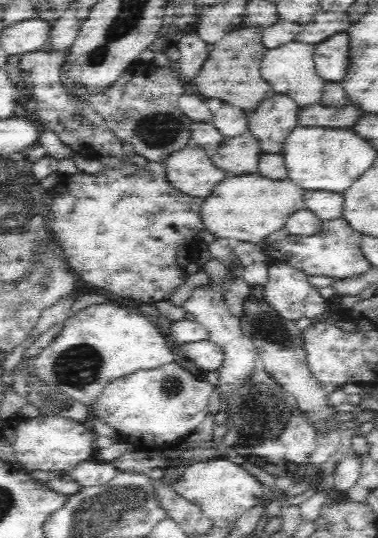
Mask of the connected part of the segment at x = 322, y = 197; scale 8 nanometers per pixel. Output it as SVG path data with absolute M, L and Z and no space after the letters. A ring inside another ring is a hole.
M303 190L302 201L304 208L322 222L343 217L342 194L332 191Z

